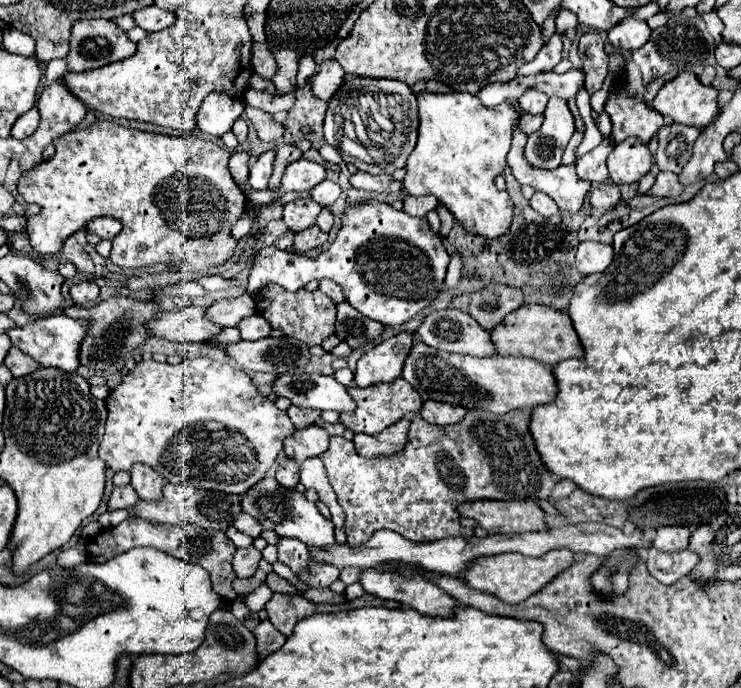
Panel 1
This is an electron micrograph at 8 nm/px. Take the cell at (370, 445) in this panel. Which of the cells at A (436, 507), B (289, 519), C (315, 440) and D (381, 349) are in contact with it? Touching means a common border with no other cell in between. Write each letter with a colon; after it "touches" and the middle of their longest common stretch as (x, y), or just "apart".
A: touches (383, 455)
B: apart
C: apart
D: apart

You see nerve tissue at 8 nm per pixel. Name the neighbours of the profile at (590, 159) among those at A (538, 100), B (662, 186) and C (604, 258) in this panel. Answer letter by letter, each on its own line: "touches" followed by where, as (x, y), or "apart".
A: apart
B: apart
C: apart

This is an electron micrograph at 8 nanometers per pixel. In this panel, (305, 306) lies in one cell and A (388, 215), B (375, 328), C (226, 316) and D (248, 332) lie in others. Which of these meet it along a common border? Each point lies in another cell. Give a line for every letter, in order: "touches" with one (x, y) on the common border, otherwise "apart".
A: touches (278, 285)
B: touches (335, 318)
C: touches (255, 303)
D: touches (266, 319)

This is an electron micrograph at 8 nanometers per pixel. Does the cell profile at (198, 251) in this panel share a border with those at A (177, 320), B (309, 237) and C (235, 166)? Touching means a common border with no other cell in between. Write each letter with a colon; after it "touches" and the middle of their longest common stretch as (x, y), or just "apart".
A: apart
B: apart
C: touches (230, 171)

